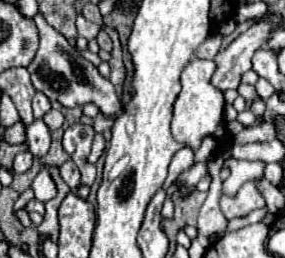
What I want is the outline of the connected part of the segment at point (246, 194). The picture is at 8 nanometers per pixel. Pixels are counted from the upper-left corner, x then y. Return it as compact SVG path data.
M256 180L246 182L238 190L236 198L222 196L222 200L220 200L221 211L227 220L236 218L236 216L244 216L244 214L248 214L248 212L252 212L256 208L262 208L262 206L266 206L266 200L258 190L258 182Z

